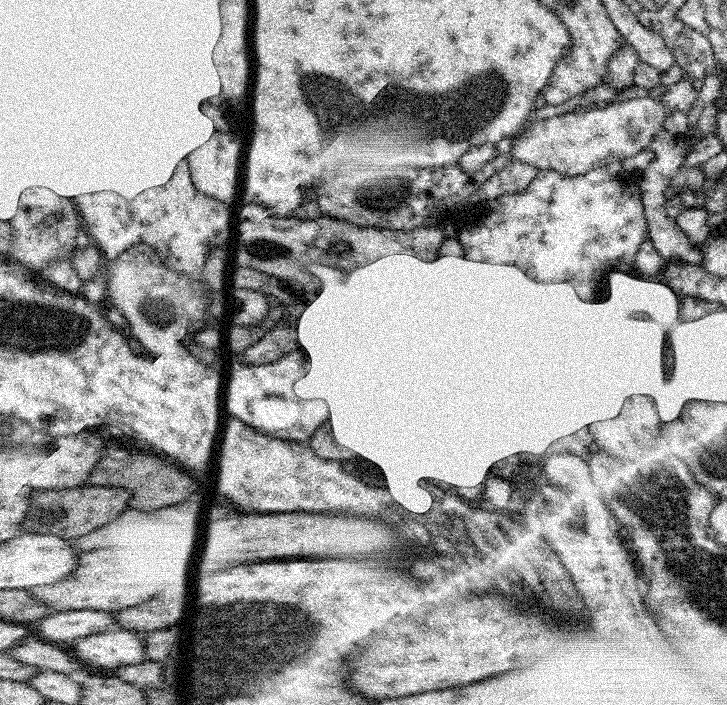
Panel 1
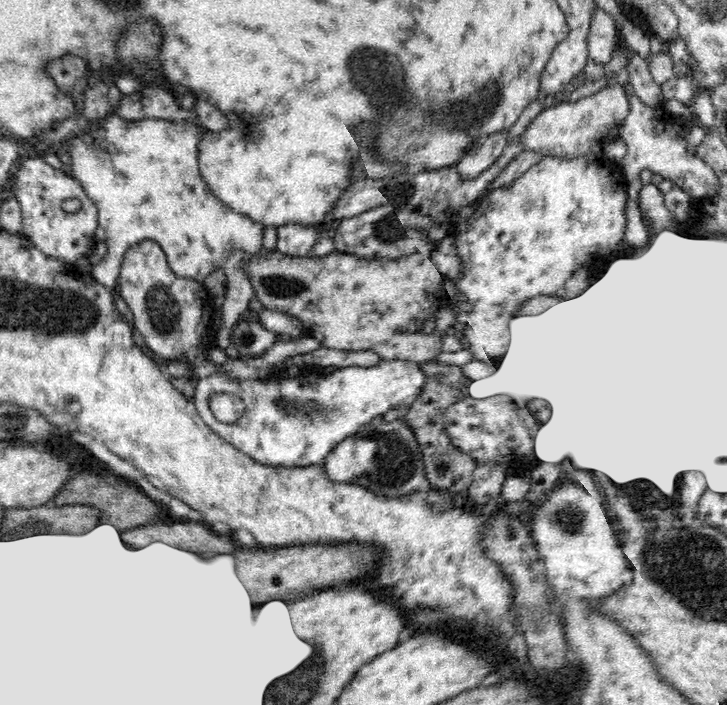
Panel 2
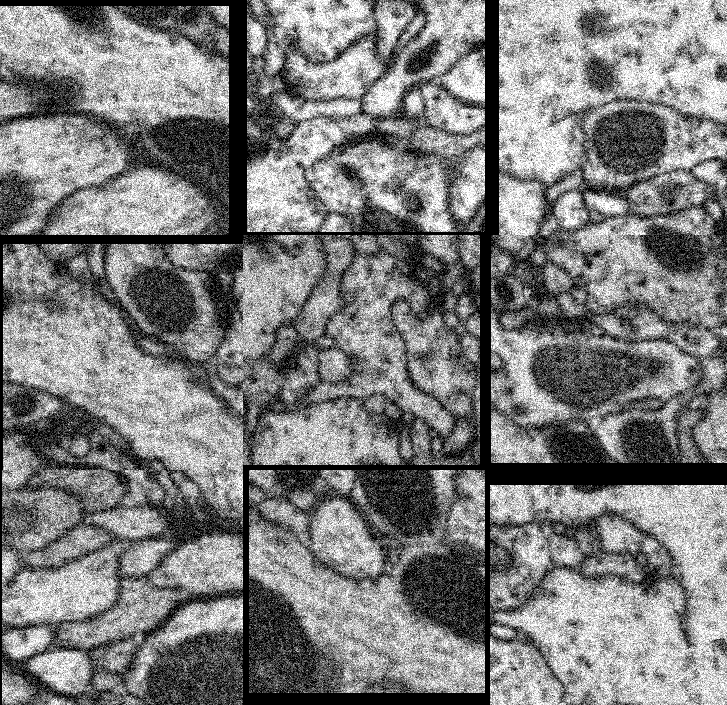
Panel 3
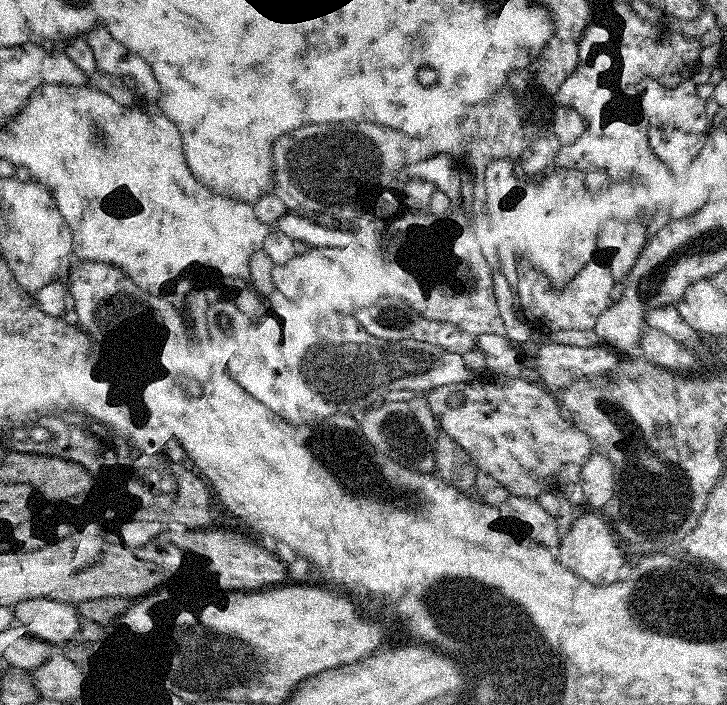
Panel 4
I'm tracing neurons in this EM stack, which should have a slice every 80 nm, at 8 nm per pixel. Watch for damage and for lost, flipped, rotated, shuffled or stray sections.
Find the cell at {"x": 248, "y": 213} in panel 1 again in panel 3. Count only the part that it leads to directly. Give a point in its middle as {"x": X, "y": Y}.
{"x": 570, "y": 211}

